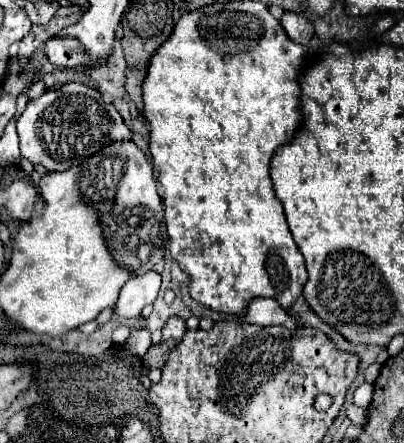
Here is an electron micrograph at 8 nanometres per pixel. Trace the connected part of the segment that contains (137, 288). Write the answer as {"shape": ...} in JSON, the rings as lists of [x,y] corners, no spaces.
{"shape":[[[149,270],[141,276],[129,278],[129,282],[121,288],[119,300],[115,304],[115,312],[123,318],[139,316],[147,304],[153,304],[161,290],[161,274]]]}

